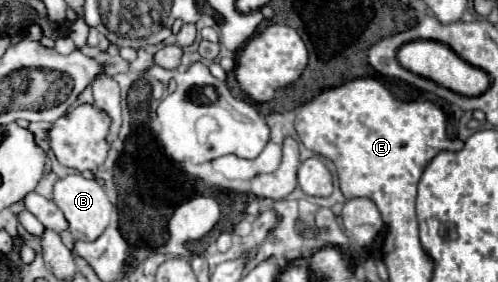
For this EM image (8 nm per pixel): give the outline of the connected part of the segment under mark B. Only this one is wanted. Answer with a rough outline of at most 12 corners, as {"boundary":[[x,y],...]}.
{"boundary":[[57,179],[53,201],[71,235],[95,241],[115,205],[95,179]]}

